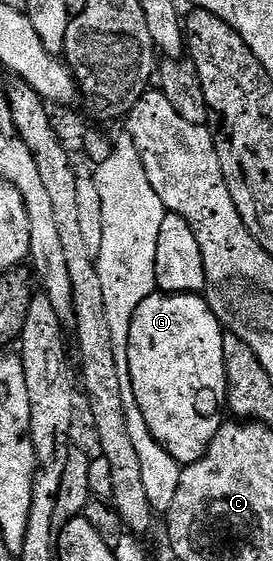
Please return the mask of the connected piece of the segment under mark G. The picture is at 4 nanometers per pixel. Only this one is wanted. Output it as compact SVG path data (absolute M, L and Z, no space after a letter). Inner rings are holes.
M153 294L137 306L133 314L133 322L129 326L129 342L127 357L129 358L129 374L133 382L133 398L137 398L137 406L141 410L141 418L145 418L145 426L149 426L149 434L157 438L157 442L181 466L197 462L205 454L209 442L217 434L219 427L225 422L225 405L227 403L227 379L225 378L225 329L202 295L199 296L159 296Z

